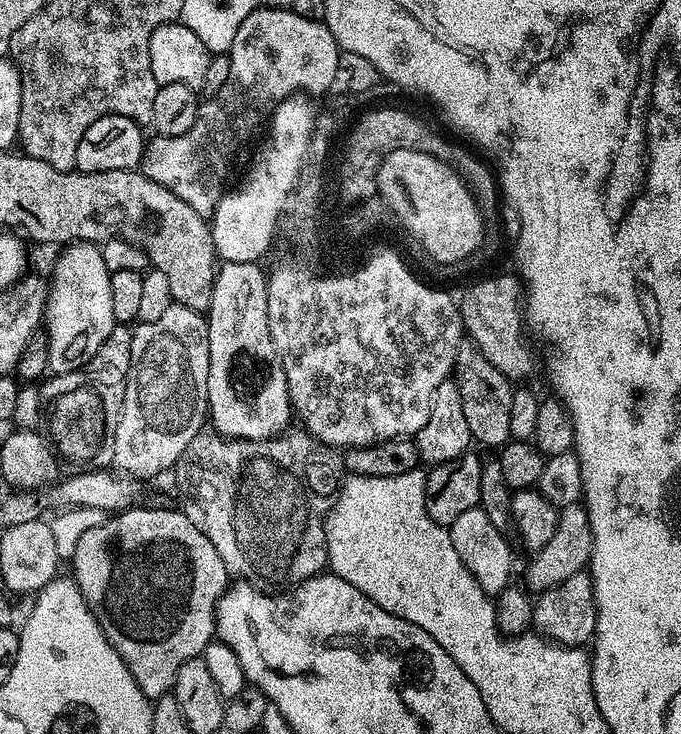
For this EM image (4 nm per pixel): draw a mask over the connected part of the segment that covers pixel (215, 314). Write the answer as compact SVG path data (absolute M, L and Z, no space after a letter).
M221 263L206 313L210 338L208 415L219 435L230 440L274 440L293 423L286 370L276 353L268 321L268 278L259 263Z

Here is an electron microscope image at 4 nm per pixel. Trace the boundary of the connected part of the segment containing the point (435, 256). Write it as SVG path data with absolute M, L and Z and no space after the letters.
M394 150L384 156L377 170L377 190L394 216L408 227L409 234L424 243L434 263L455 266L480 247L484 236L483 214L464 177L445 160L418 150Z

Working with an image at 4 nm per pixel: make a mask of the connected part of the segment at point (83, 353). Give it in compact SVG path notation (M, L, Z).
M103 266L95 267L56 268L52 272L42 323L48 332L49 373L76 372L90 363L117 326L118 305L112 297L113 273Z

